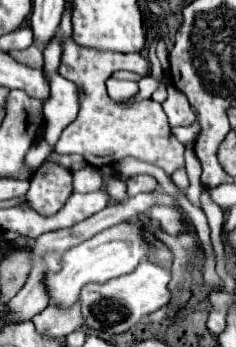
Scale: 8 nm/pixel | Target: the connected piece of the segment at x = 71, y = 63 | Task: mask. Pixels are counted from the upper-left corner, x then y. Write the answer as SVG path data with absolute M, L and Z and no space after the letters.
M72 37L62 39L62 63L58 73L70 81L74 81L80 89L80 113L78 119L68 125L58 139L58 153L78 153L86 159L86 163L94 167L114 165L124 157L136 157L140 161L152 163L172 175L176 169L184 167L184 145L170 133L168 117L160 103L142 101L130 107L122 107L106 95L104 81L115 71L127 70L147 75L149 62L140 53L114 53L114 51L98 51L86 49L74 43Z

